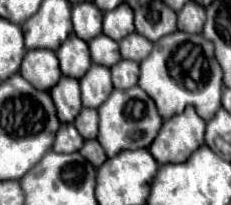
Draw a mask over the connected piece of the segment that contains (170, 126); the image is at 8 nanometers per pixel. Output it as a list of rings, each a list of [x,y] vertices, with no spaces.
[[[193,107],[167,119],[151,143],[149,151],[157,163],[183,163],[189,155],[203,145],[205,121],[197,115]]]

